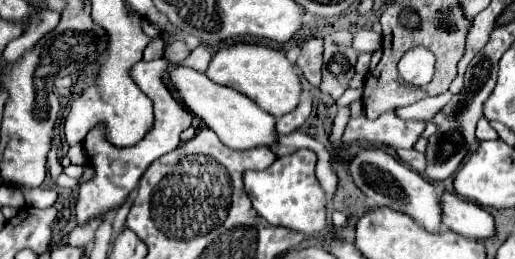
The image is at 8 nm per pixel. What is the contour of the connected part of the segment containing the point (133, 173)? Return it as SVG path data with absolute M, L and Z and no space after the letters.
M156 59L156 61L138 61L130 75L136 81L136 85L142 91L148 91L148 97L154 103L154 129L136 145L126 147L126 149L116 149L114 145L110 145L104 139L104 131L98 125L96 129L92 129L86 139L84 139L84 149L88 153L88 161L94 167L94 179L84 183L80 187L78 193L78 203L76 203L76 217L78 217L78 225L88 225L92 219L100 219L104 221L108 217L108 213L116 211L128 197L130 193L136 189L142 173L162 155L174 151L180 143L180 133L192 125L192 113L186 111L168 91L168 87L164 85L164 75L168 71L168 61L166 59Z

